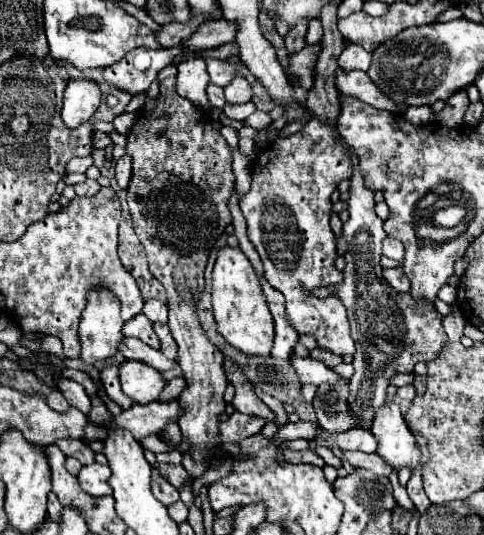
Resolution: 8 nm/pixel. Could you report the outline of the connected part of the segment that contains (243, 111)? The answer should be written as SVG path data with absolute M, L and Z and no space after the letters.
M249 101L249 103L241 103L241 105L225 105L223 107L223 111L225 111L225 115L227 117L231 117L231 119L247 119L253 111L255 111L255 105Z

